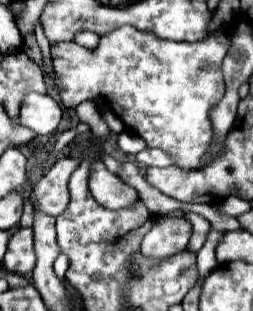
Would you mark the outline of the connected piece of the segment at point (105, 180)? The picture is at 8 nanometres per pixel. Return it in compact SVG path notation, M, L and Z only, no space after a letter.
M99 158L91 166L89 188L95 200L109 210L125 208L139 200L137 190L127 186L119 176L111 174Z

